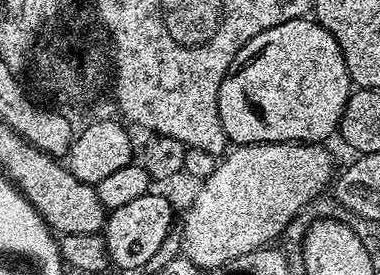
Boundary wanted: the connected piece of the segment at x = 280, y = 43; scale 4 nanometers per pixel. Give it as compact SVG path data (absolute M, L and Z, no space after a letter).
M309 16L297 17L288 23L280 23L276 27L268 27L260 35L253 37L232 59L230 69L226 73L224 83L220 83L220 95L218 96L218 110L220 111L220 123L226 132L227 142L235 146L240 145L276 145L279 143L322 143L326 137L336 133L342 120L342 112L348 103L352 92L352 82L348 75L348 67L344 63L342 48L336 43L336 39L317 20Z

